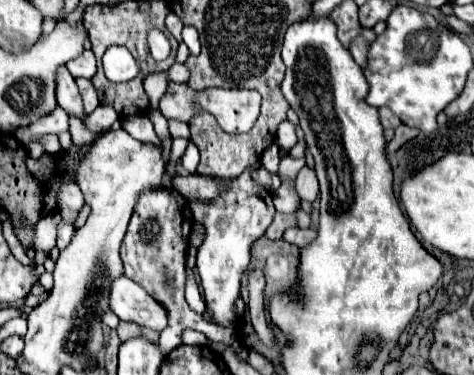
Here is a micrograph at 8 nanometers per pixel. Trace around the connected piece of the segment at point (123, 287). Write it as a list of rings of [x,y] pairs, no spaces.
[[[124,276],[112,282],[110,306],[120,320],[134,322],[142,328],[162,332],[168,324],[166,310],[146,290],[142,290],[132,280],[126,280]]]

